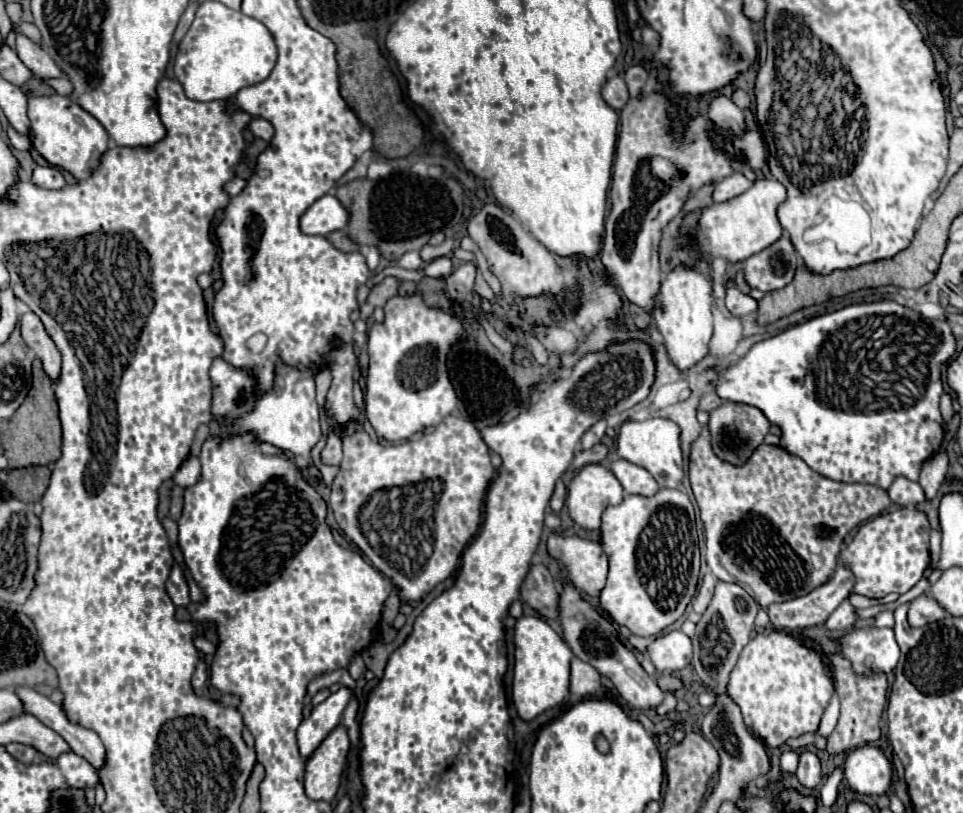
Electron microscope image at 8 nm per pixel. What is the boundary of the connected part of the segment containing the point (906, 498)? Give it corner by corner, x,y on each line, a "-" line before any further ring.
896,478
888,488
888,496
896,506
916,506
924,502
924,490
918,482
912,482
908,478

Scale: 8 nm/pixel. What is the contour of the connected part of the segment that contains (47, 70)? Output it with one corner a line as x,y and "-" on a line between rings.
18,32
16,54
32,70
32,74
40,80
50,80
50,78
64,76
62,70
58,70
56,62
46,54
46,50
42,46
38,46
36,42
32,42
30,38
26,38
22,32

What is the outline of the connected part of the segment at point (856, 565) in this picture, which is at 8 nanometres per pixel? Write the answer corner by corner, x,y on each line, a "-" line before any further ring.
898,508
862,524
854,540
840,552
840,564
846,562
856,574
854,592
858,594
870,598
882,598
890,592
904,594
922,578
930,564
928,538
930,526
926,522
926,514
914,508

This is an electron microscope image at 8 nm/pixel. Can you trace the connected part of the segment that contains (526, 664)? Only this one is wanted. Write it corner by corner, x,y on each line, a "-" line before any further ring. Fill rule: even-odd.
522,616
514,628
514,680
512,700
522,720
534,720
538,714
558,706
568,696
570,660
574,658
566,642
538,616

